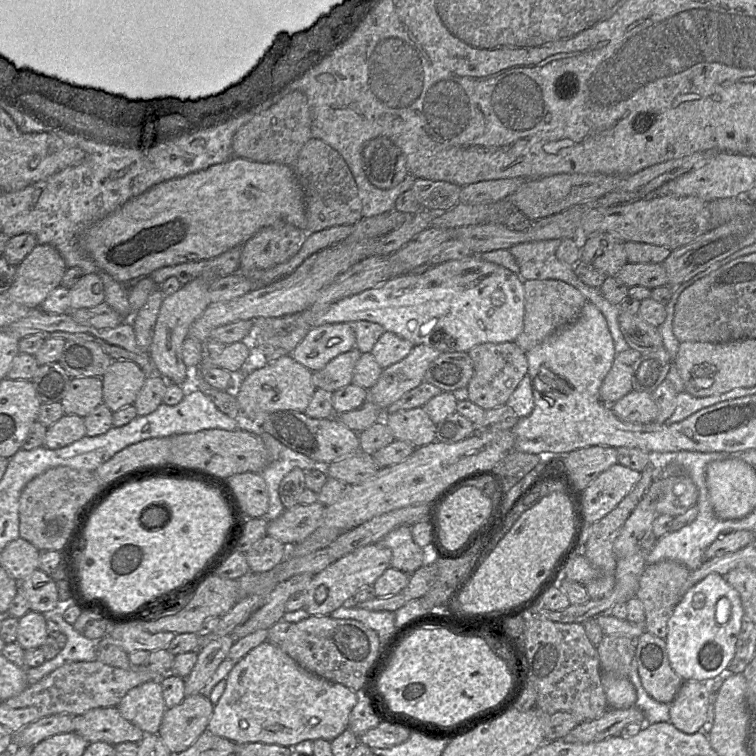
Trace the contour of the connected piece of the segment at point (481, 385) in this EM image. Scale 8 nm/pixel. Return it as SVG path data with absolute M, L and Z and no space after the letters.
M515 342L482 343L472 347L467 353L473 362L473 375L466 386L467 399L484 410L506 404L528 372L526 353Z

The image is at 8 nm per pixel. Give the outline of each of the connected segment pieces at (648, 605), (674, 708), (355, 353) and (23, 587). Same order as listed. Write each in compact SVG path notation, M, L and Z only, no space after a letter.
M671 560L647 564L635 596L643 605L646 632L665 640L667 621L680 601L680 588L689 572L684 565Z
M683 680L669 705L669 721L679 731L694 734L707 719L710 693L703 682Z
M353 348L331 359L322 369L312 372L316 388L335 392L352 383L354 366L361 352Z
M40 569L19 582L19 592L26 598L30 611L40 613L58 611L60 605L57 585L52 577Z

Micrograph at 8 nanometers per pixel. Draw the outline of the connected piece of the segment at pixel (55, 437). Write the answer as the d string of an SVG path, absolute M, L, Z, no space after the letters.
M64 414L57 422L47 428L44 447L59 449L68 446L86 435L84 418Z

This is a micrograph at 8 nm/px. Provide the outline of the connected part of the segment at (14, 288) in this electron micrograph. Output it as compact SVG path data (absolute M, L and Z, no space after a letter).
M37 243L15 267L13 282L6 293L16 302L39 308L48 294L61 285L66 268L55 247Z

